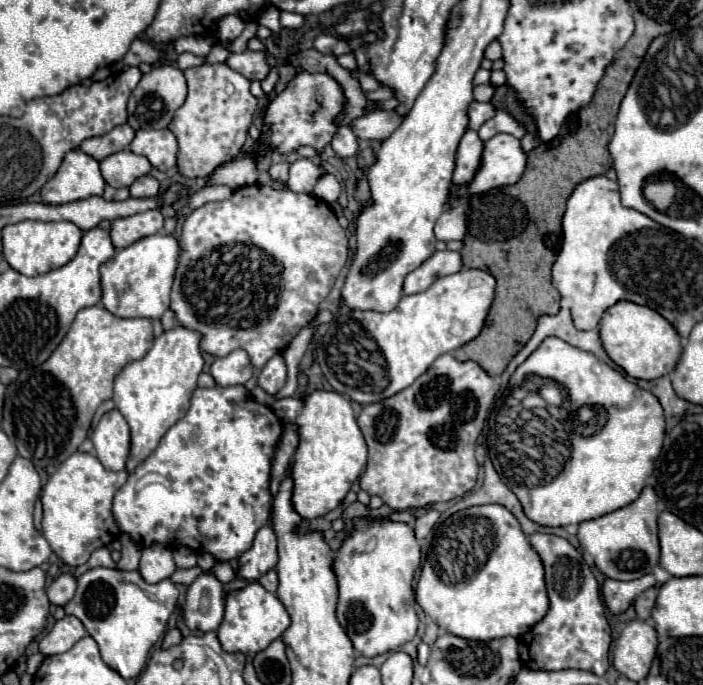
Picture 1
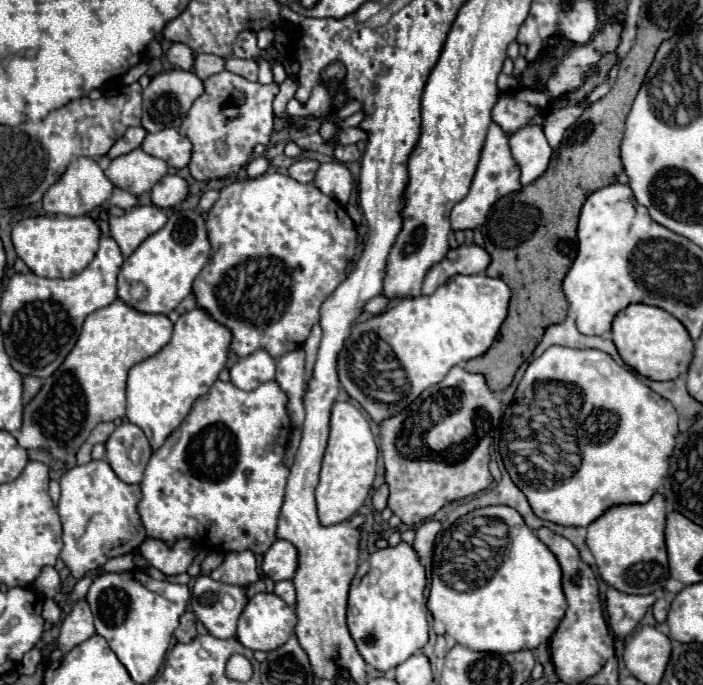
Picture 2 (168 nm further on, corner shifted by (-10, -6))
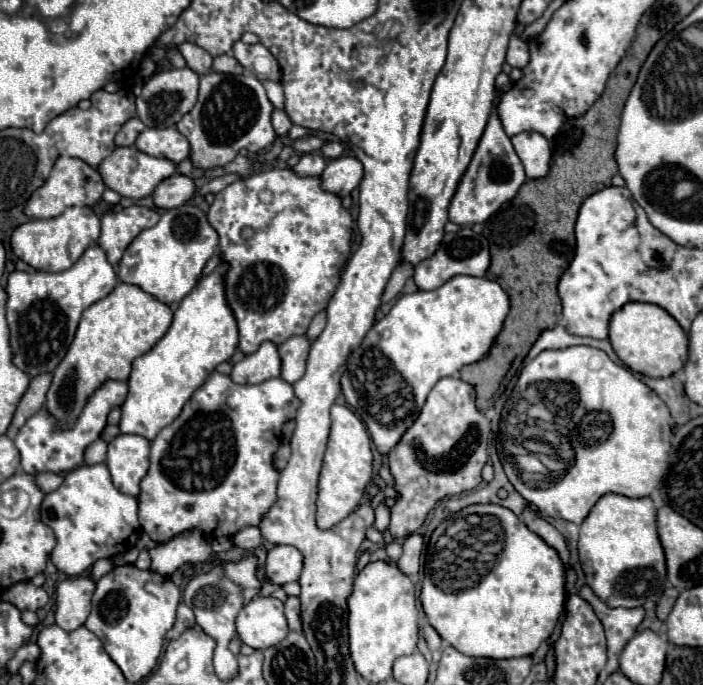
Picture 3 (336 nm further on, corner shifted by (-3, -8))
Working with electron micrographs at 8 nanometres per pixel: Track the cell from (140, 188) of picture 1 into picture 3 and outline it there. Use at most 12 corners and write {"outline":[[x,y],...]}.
{"outline":[[171,175],[157,185],[161,209],[179,207],[195,193],[191,177]]}

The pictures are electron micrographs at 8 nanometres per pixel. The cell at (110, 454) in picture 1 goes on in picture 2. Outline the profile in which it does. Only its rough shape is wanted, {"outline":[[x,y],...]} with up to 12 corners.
{"outline":[[122,423],[106,461],[124,483],[140,483],[152,449],[144,431]]}

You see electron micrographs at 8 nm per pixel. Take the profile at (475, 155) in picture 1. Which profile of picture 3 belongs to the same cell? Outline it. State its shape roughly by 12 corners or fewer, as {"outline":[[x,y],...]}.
{"outline":[[493,111],[449,203],[485,223],[527,175]]}

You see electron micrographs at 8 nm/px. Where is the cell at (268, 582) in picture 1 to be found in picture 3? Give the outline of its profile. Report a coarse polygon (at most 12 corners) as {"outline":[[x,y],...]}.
{"outline":[[285,601],[285,617],[291,631],[303,631],[301,603]]}

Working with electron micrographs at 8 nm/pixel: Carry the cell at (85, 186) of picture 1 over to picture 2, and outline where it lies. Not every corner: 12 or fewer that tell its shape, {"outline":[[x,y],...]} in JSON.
{"outline":[[90,157],[68,165],[42,205],[52,215],[88,215],[114,185]]}

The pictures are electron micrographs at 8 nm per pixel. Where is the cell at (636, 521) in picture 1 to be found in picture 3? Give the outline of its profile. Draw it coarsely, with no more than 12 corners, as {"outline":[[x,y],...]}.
{"outline":[[603,495],[581,523],[587,585],[657,605],[665,553],[649,497]]}

